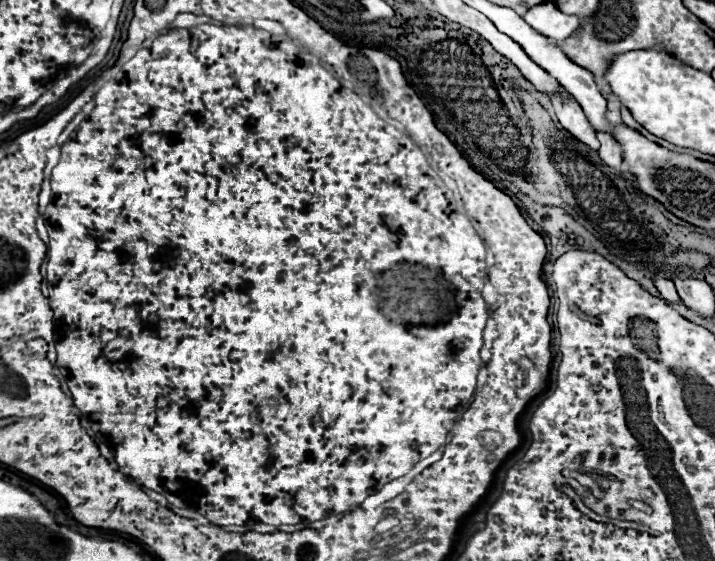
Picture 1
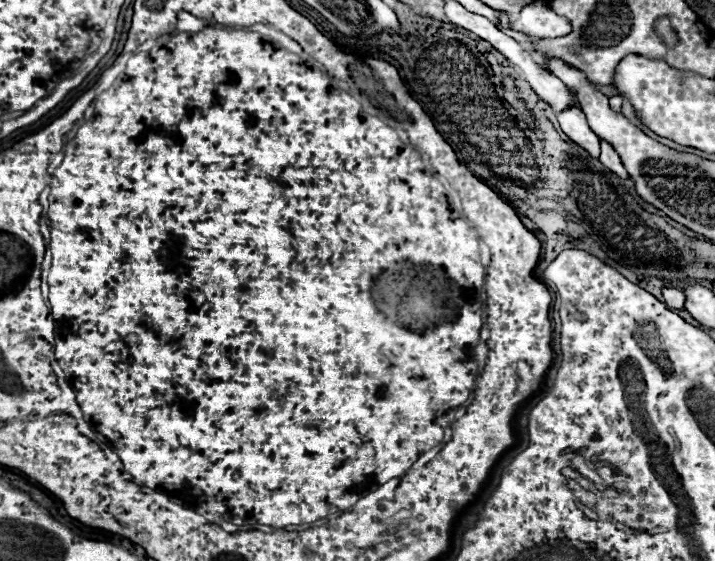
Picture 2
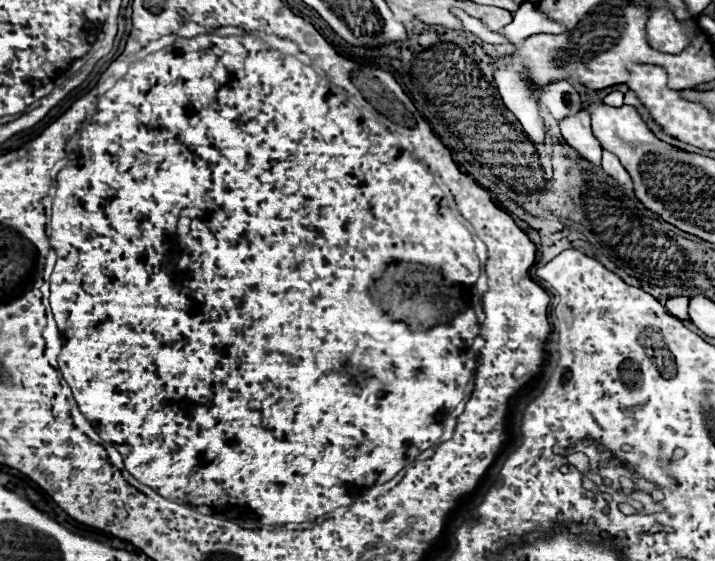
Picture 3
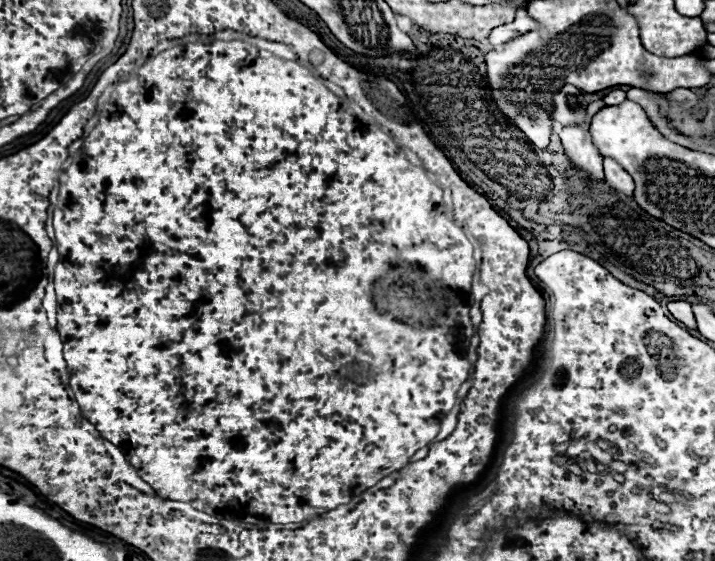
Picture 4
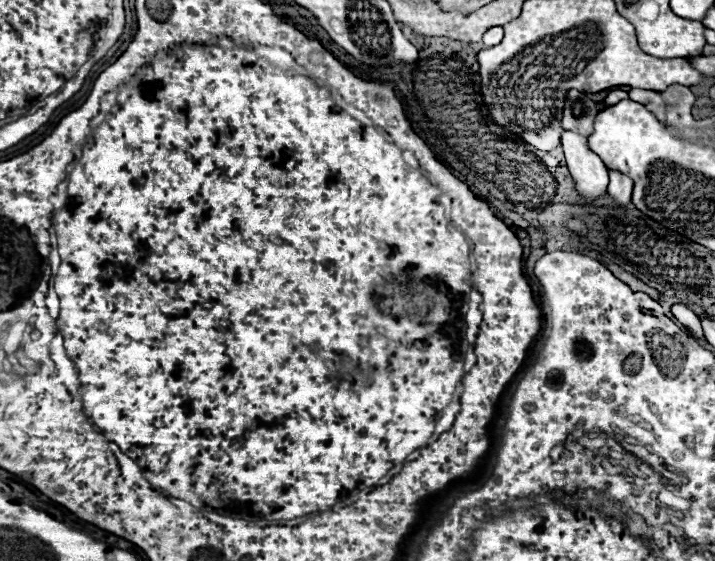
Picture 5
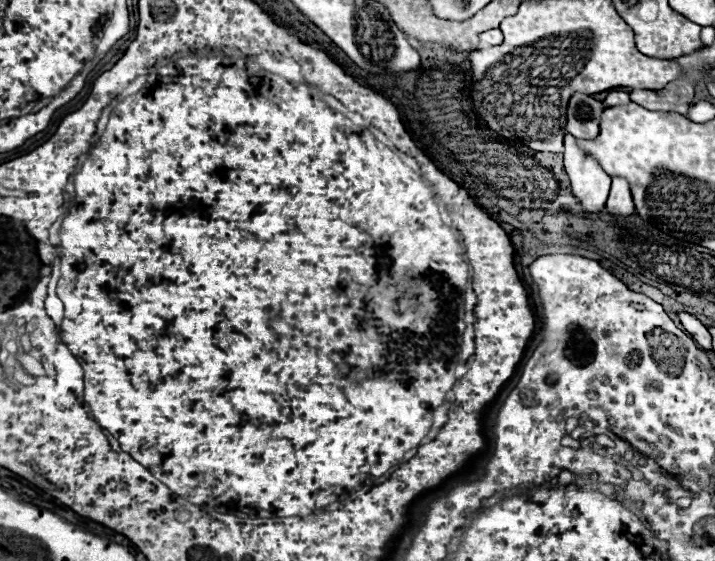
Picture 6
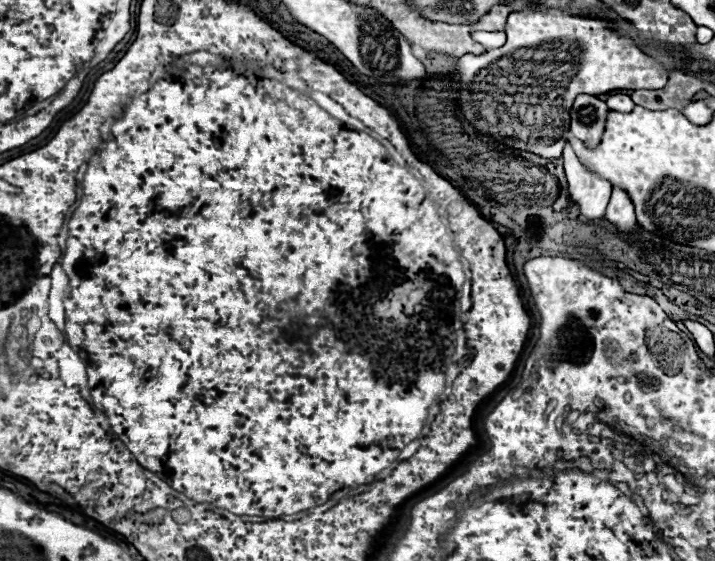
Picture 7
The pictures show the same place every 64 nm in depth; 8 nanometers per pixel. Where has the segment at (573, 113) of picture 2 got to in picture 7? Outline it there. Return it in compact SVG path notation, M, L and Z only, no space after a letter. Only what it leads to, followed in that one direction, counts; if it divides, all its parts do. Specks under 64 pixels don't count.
M566 142L564 146L564 170L568 178L570 198L580 206L580 212L588 218L602 218L606 212L606 204L610 200L612 184L600 178L596 172L588 170Z

